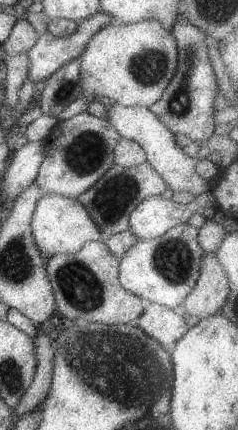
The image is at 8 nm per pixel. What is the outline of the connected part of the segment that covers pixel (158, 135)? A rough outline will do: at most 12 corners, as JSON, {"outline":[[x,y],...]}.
{"outline":[[110,103],[106,120],[142,146],[167,188],[210,190],[174,134],[146,107]]}

